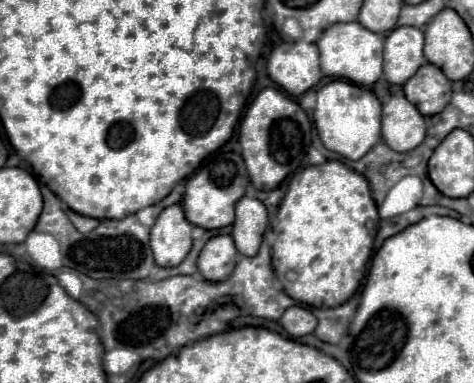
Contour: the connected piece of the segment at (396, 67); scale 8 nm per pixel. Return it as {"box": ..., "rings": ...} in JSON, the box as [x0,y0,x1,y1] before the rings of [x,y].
{"box":[383,27,425,85],"rings":[[[395,27],[385,37],[383,73],[393,85],[403,85],[425,63],[423,31],[417,27]]]}

